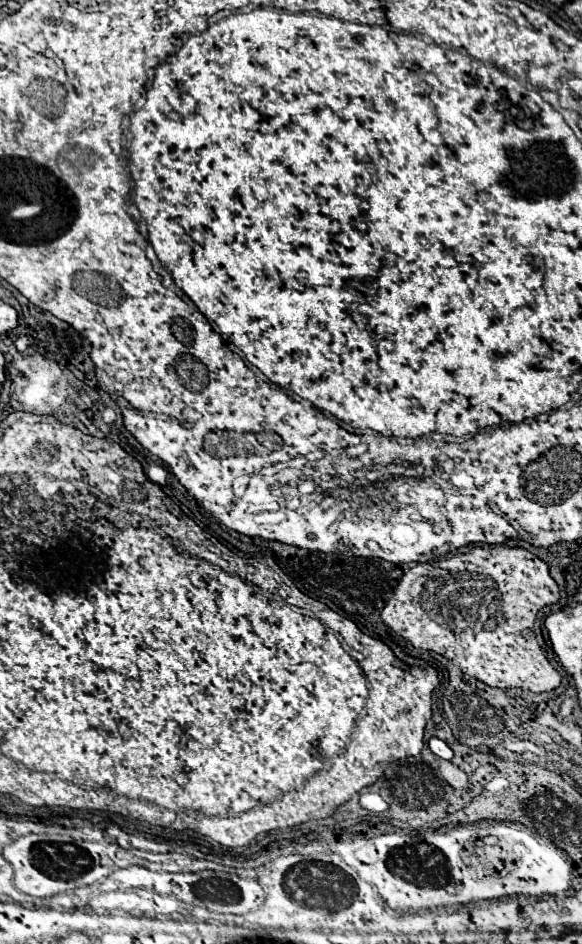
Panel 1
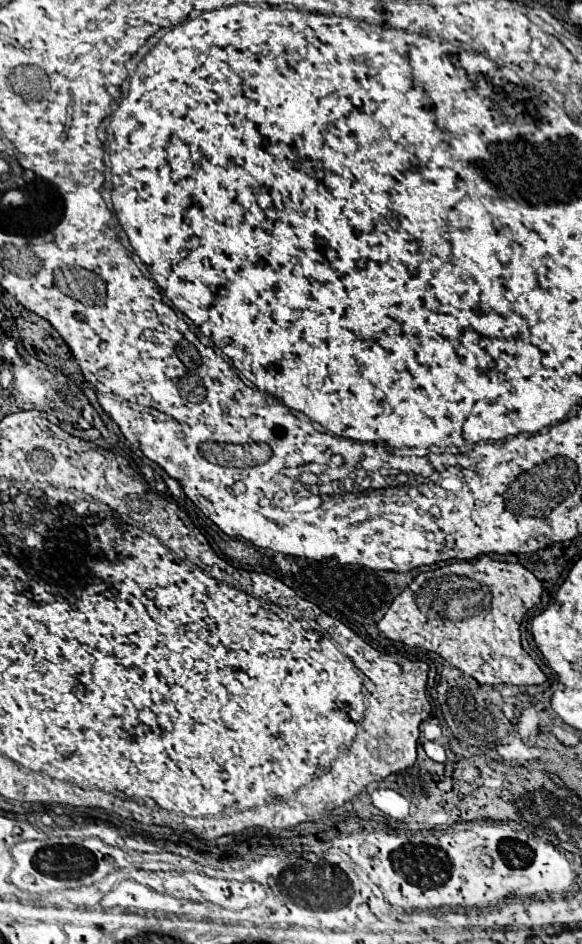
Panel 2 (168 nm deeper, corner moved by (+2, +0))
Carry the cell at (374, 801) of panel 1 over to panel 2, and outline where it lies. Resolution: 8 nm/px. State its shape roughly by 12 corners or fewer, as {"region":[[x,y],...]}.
{"region":[[392,789],[370,793],[374,807],[402,821],[410,803]]}

